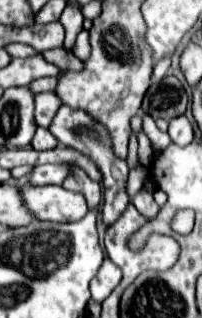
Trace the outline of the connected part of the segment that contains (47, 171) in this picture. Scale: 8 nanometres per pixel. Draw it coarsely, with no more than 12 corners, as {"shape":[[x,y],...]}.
{"shape":[[35,166],[27,182],[35,186],[63,184],[71,166]]}

